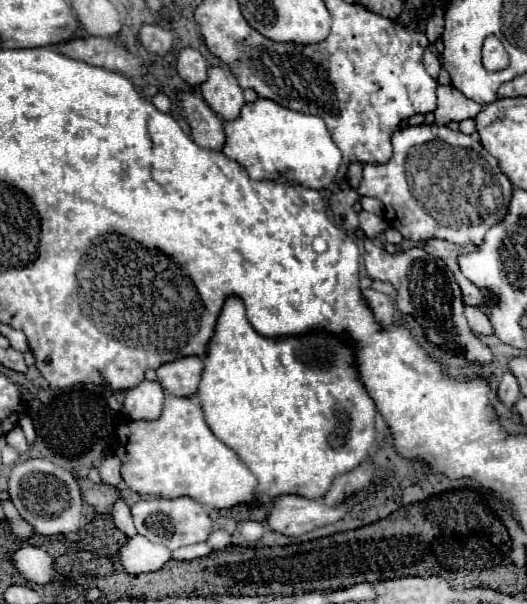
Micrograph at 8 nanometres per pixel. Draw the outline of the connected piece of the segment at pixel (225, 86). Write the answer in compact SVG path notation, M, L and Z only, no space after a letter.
M216 66L208 70L208 80L200 86L204 102L226 122L240 116L244 102L242 88L228 66Z

